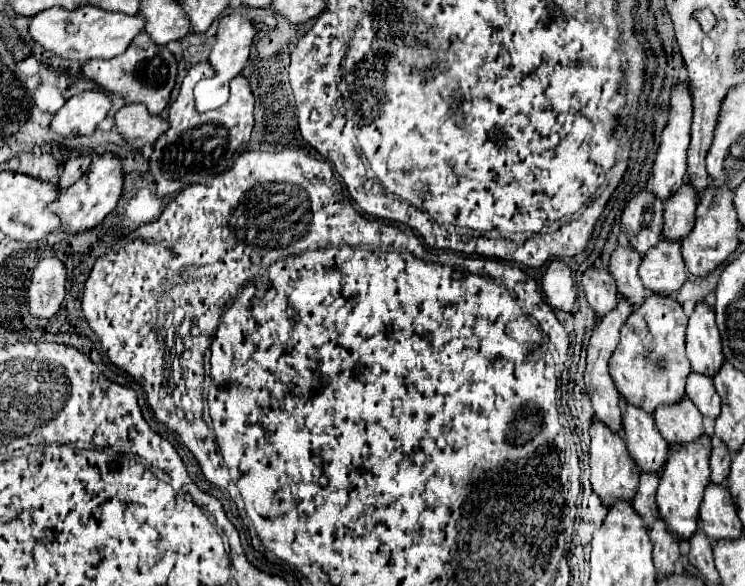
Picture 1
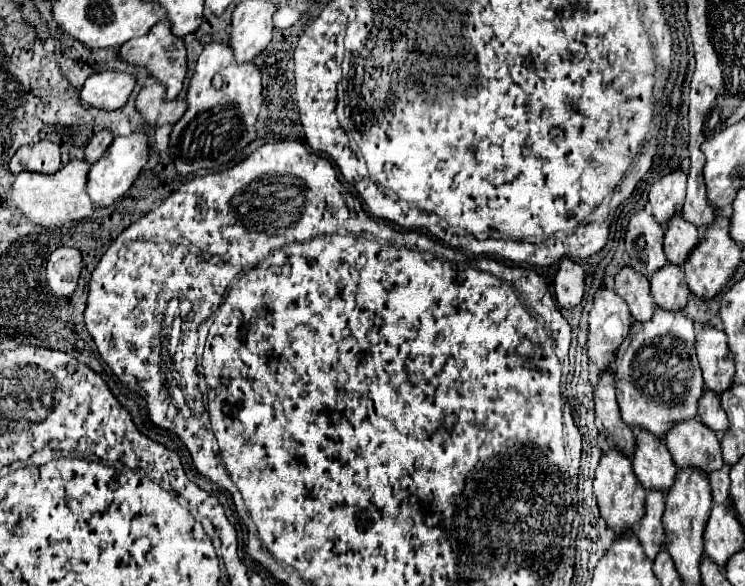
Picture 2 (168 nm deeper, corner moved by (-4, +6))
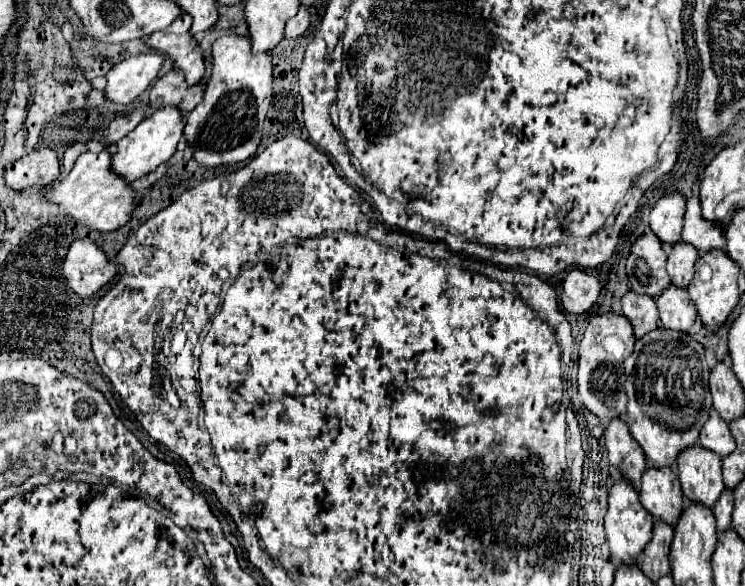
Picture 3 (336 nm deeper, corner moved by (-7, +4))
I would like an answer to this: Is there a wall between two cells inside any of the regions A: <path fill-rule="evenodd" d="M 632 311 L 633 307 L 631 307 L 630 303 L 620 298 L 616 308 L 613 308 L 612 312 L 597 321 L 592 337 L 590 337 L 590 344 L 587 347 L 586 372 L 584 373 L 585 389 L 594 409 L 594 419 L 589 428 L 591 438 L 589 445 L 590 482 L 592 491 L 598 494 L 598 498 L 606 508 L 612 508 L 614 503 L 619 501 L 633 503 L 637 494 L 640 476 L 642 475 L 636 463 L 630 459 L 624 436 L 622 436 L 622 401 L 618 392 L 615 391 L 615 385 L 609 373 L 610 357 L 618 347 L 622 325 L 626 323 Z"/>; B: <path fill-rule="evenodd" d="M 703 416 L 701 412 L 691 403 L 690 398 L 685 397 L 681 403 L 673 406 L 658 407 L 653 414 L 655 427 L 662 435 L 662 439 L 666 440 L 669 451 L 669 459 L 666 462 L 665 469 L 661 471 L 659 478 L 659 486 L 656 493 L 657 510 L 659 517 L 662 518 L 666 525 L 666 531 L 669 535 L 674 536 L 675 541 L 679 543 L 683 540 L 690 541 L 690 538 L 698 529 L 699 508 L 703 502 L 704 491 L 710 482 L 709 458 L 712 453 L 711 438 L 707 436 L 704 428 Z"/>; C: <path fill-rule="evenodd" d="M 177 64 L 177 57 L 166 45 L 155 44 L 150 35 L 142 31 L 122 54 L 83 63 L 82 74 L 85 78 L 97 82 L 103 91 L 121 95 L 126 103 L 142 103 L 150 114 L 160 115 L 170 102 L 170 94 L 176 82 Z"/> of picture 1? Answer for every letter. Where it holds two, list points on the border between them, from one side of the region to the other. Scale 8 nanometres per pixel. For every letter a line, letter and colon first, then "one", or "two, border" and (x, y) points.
A: two, border (594, 419), (601, 421), (612, 431), (621, 434)
B: two, border (707, 436), (698, 438), (693, 442), (688, 442), (683, 446), (675, 445), (670, 449)
C: one

